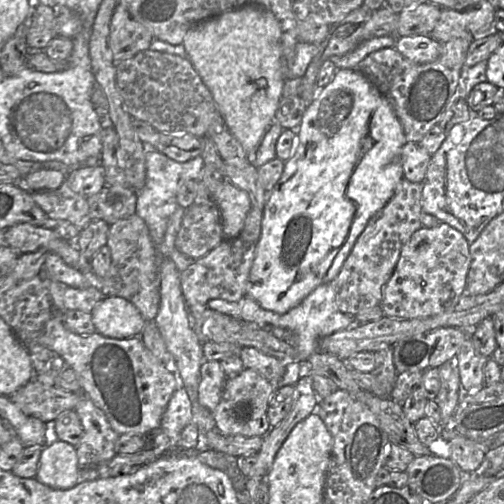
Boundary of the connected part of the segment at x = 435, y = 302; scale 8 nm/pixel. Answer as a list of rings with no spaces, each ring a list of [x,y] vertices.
[[[445,222],[433,228],[423,226],[415,231],[403,246],[395,270],[384,288],[381,302],[384,315],[400,319],[426,318],[453,307],[466,292],[471,264],[470,245],[460,231]]]

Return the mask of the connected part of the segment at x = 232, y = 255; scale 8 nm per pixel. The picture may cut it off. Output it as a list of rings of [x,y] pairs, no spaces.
[[[252,207],[237,237],[223,240],[207,255],[193,261],[186,270],[180,272],[182,291],[188,309],[192,306],[207,305],[211,299],[235,302],[247,295],[250,270],[262,230],[263,213],[264,210]]]

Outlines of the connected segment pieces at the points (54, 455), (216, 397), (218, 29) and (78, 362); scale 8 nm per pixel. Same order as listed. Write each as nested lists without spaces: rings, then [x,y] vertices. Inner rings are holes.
[[[57,439],[42,449],[35,478],[54,489],[69,489],[79,481],[76,448]]]
[[[205,360],[200,367],[198,402],[211,413],[216,410],[228,376],[220,361]]]
[[[246,4],[194,24],[183,41],[187,58],[254,165],[259,144],[275,121],[287,79],[281,34],[280,23],[271,11],[261,5]]]
[[[53,312],[38,337],[38,343],[60,355],[77,374],[82,393],[106,415],[112,429],[118,434],[147,434],[161,427],[163,413],[176,389],[181,386],[179,378],[170,365],[160,362],[143,344],[139,336],[116,339],[101,335],[97,331],[89,335],[72,333],[66,326],[63,312]]]

